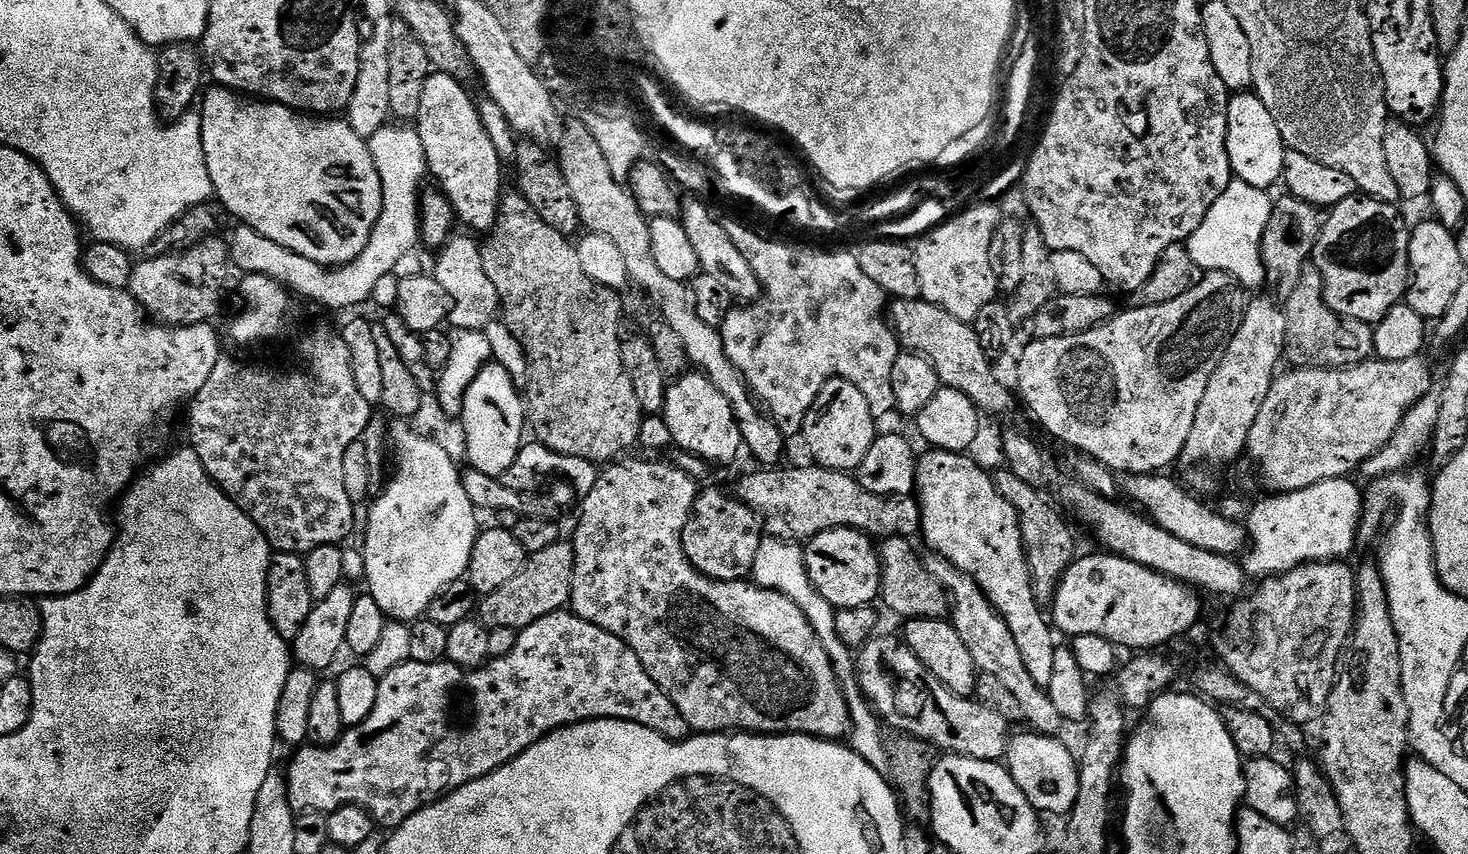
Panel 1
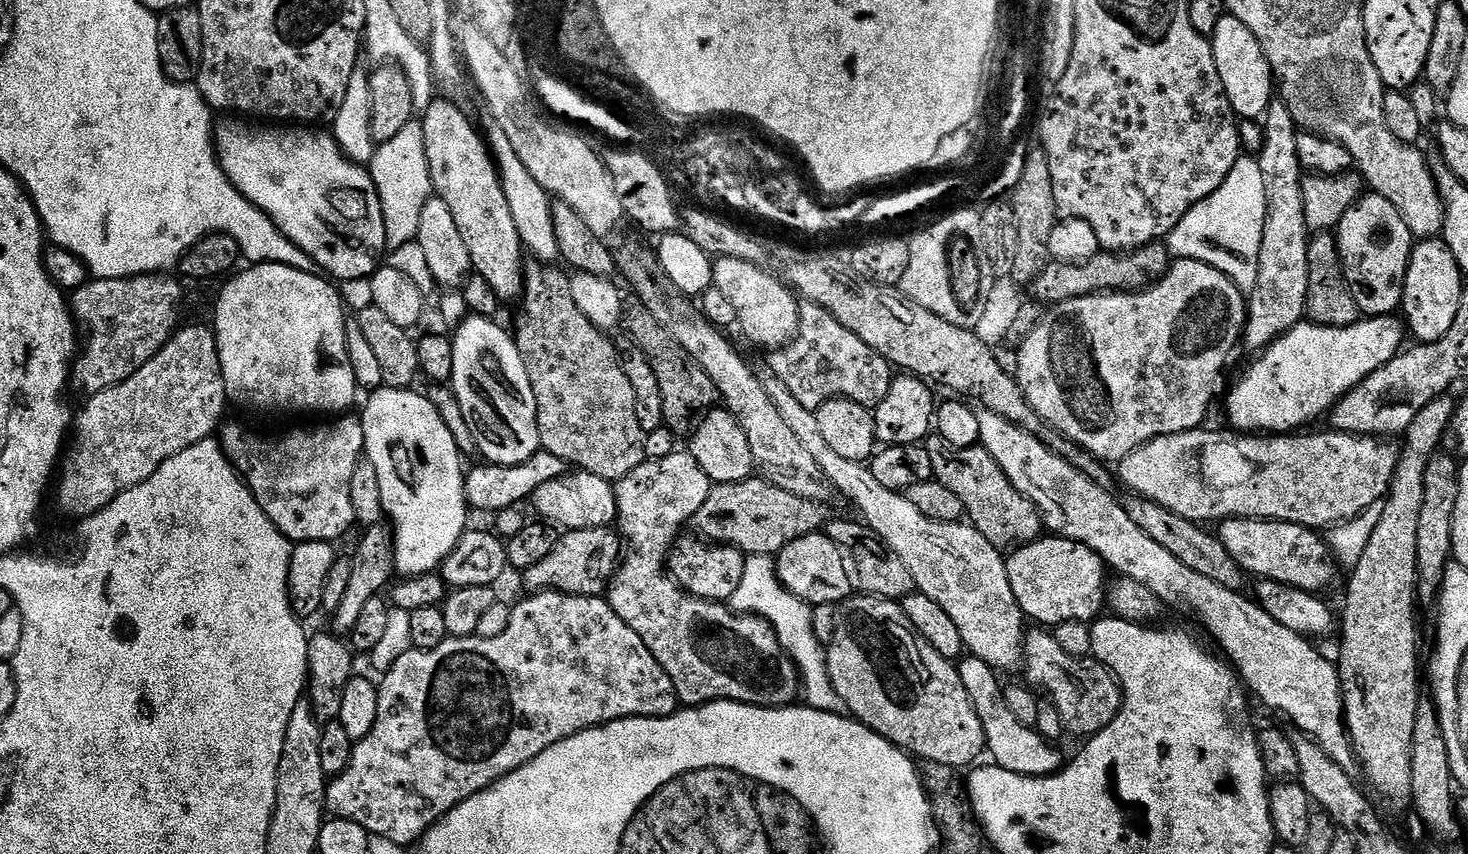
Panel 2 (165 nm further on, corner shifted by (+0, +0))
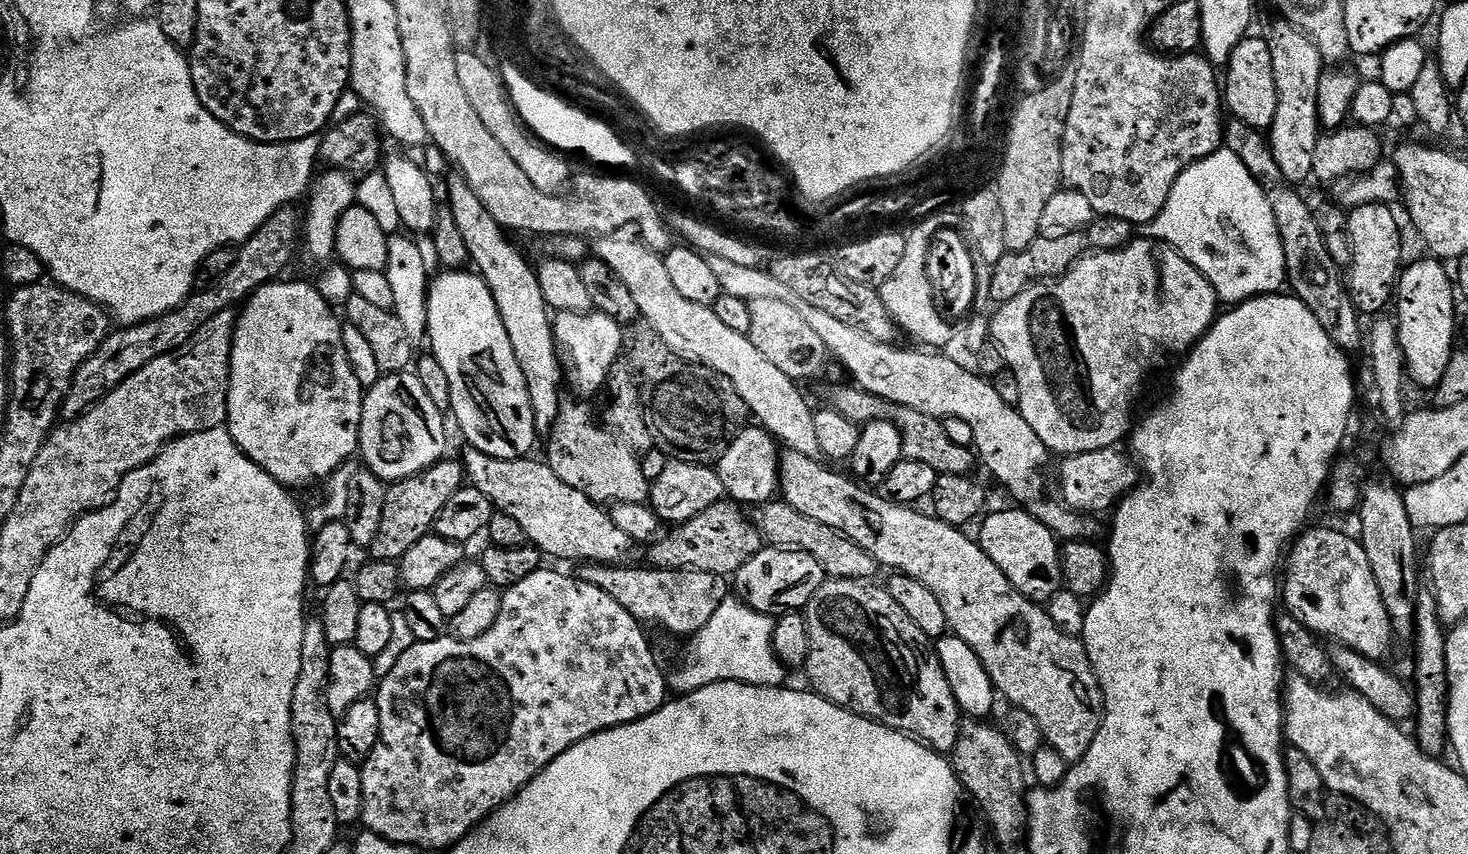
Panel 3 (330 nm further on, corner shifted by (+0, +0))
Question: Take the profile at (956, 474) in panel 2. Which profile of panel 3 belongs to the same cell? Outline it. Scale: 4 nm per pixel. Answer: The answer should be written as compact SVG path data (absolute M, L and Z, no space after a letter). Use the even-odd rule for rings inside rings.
M847 387L830 389L826 401L827 407L833 408L838 414L850 418L850 422L861 426L879 420L897 424L902 434L904 459L926 462L926 466L934 466L934 470L941 476L966 476L973 471L971 468L978 464L977 453L972 448L958 446L958 442L950 442L950 438L946 438L944 421L930 414L922 414L922 410L910 410L910 406L883 400L861 388Z

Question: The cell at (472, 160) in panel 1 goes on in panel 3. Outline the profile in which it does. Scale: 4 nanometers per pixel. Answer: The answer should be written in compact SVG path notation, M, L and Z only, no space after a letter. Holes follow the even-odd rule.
M460 174L454 176L448 184L447 203L462 232L471 263L477 264L475 267L479 275L484 277L488 289L494 294L498 312L506 326L506 332L510 334L514 358L518 358L518 366L522 366L522 374L526 378L526 390L530 394L530 406L534 410L537 437L547 438L552 435L552 428L562 407L560 383L565 383L566 372L562 367L562 356L556 343L554 316L542 294L539 271L508 241L509 233L500 227L494 214L490 214L482 198L478 198L478 194L464 177Z

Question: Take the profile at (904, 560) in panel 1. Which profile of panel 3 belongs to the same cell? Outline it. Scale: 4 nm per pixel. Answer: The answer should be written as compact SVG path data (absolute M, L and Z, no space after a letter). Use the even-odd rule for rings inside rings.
M776 498L759 509L758 527L763 539L769 545L778 548L794 548L797 552L806 552L818 558L825 573L833 580L866 580L871 581L878 571L876 559L862 546L855 544L849 536L843 536L838 530L826 526L823 522L814 522L814 518L806 518L806 514L798 514L794 506Z

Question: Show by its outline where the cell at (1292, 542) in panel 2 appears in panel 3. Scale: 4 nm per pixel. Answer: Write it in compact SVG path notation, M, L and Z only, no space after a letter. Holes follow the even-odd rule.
M1311 528L1296 537L1290 559L1283 569L1283 607L1317 636L1321 638L1329 636L1329 641L1344 644L1350 650L1358 650L1358 654L1371 660L1383 661L1384 655L1392 648L1394 631L1392 619L1386 614L1386 606L1378 590L1378 582L1374 582L1374 570L1370 570L1370 558L1366 558L1366 550L1355 535L1347 536L1336 528Z

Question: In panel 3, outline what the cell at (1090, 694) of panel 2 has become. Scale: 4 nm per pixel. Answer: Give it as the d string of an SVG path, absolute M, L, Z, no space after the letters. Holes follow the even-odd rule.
M785 451L780 458L778 489L784 503L794 506L798 514L806 514L806 518L814 518L814 522L823 522L843 536L849 536L855 544L862 546L862 550L876 559L877 565L884 567L885 564L892 568L888 570L893 573L914 578L917 582L922 582L922 586L929 588L937 596L938 602L942 602L951 635L962 638L962 642L966 642L966 646L970 646L974 654L982 658L982 664L986 666L992 679L993 689L999 695L1001 692L1012 708L1021 708L1026 710L1026 714L1034 714L1038 726L1042 726L1047 747L1058 750L1058 754L1062 754L1068 765L1077 764L1086 750L1090 750L1100 723L1104 721L1104 691L1100 689L1083 639L1058 630L1047 607L1041 606L1037 601L1027 600L1009 582L1006 574L1002 574L1002 570L994 566L979 543L967 536L967 531L937 520L935 515L928 513L927 516L924 512L916 512L920 510L915 507L889 500L887 495L869 490L855 479L847 475L844 477L842 473L827 466L832 467L820 460L806 458L806 454Z

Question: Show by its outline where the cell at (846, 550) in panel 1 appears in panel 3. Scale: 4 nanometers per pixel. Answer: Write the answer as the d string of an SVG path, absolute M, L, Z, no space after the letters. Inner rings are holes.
M764 546L736 571L734 592L754 610L776 614L781 610L807 609L825 579L826 573L818 558L806 552L797 552L794 548Z

